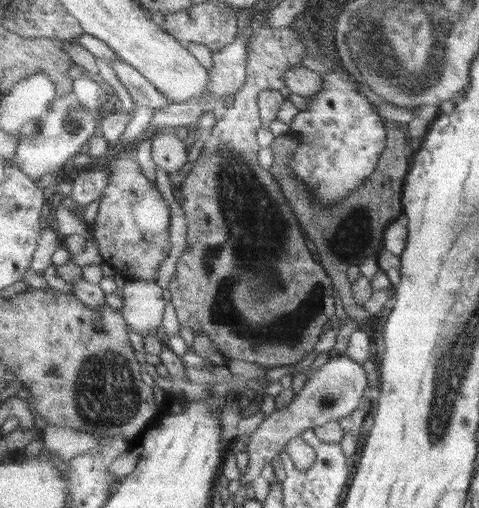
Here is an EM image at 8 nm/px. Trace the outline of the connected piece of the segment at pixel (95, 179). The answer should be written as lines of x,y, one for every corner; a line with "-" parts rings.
109,170
85,171
73,182
72,200
76,204
73,213
81,213
81,207
101,201
113,173

